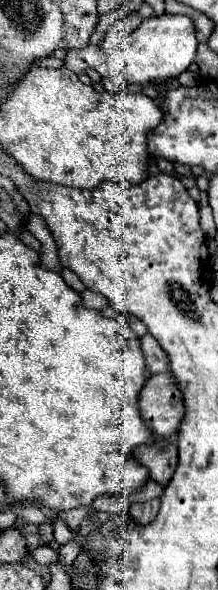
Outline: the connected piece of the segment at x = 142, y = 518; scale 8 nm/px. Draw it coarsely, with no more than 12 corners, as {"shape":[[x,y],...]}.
{"shape":[[159,498],[133,506],[135,524],[147,526],[159,510]]}

